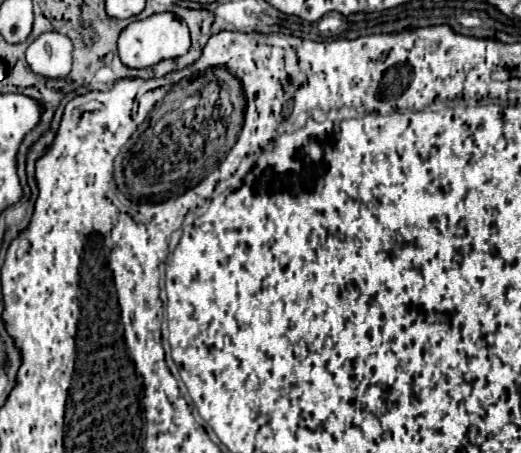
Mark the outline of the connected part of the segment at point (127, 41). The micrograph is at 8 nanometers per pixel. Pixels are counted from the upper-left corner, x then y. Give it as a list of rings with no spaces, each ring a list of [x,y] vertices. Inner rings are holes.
[[[156,12],[144,20],[130,22],[118,38],[118,54],[126,66],[132,68],[146,68],[154,66],[156,62],[164,58],[176,58],[188,52],[190,48],[190,32],[182,18],[178,18],[172,12]]]

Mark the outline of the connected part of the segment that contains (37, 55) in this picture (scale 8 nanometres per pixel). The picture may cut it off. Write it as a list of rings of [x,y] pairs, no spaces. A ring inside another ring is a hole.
[[[44,32],[26,50],[30,68],[46,78],[64,78],[72,68],[72,42],[66,34]]]

